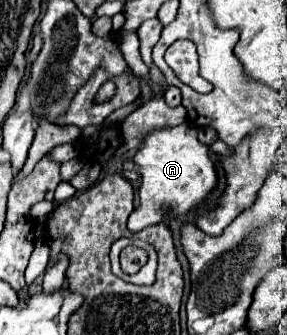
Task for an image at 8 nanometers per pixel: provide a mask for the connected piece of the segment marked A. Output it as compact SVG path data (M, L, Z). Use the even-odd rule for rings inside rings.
M191 123L153 129L141 139L141 147L135 153L133 161L141 175L141 187L139 187L141 205L131 213L127 223L129 231L133 233L149 225L161 223L165 215L183 217L193 207L203 203L217 183L217 173L213 167L209 147L205 147L197 139L197 129Z

